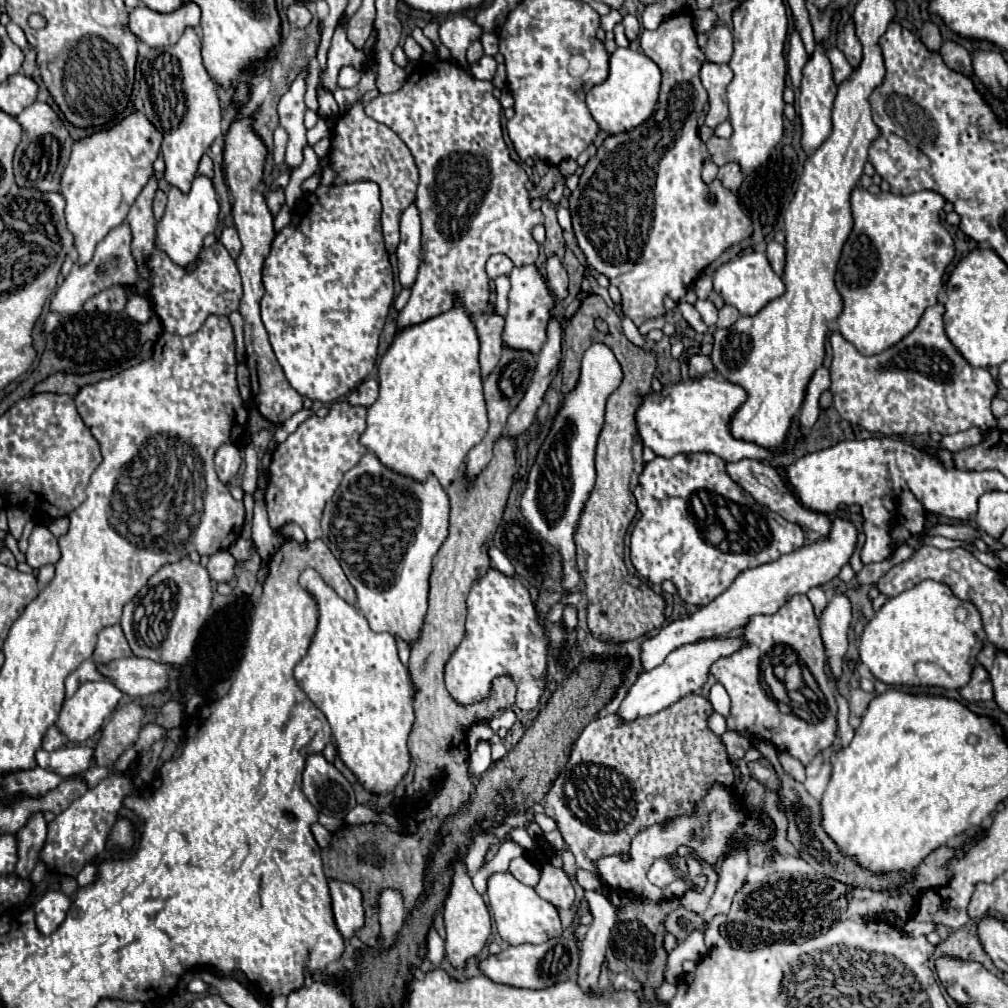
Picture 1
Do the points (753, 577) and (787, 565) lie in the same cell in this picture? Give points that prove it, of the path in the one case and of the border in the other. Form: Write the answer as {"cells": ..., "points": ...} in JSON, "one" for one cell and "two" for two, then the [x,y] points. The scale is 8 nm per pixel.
{"cells":"one","points":[[770,571]]}

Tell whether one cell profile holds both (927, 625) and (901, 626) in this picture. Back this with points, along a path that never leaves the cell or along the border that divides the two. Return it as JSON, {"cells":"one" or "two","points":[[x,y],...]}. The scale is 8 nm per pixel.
{"cells":"one","points":[[900,618]]}

